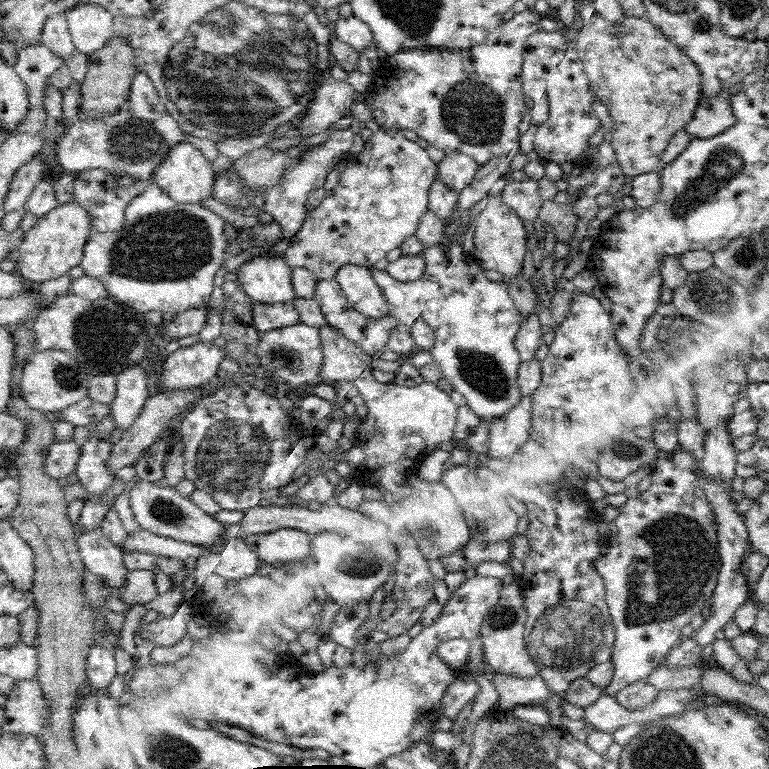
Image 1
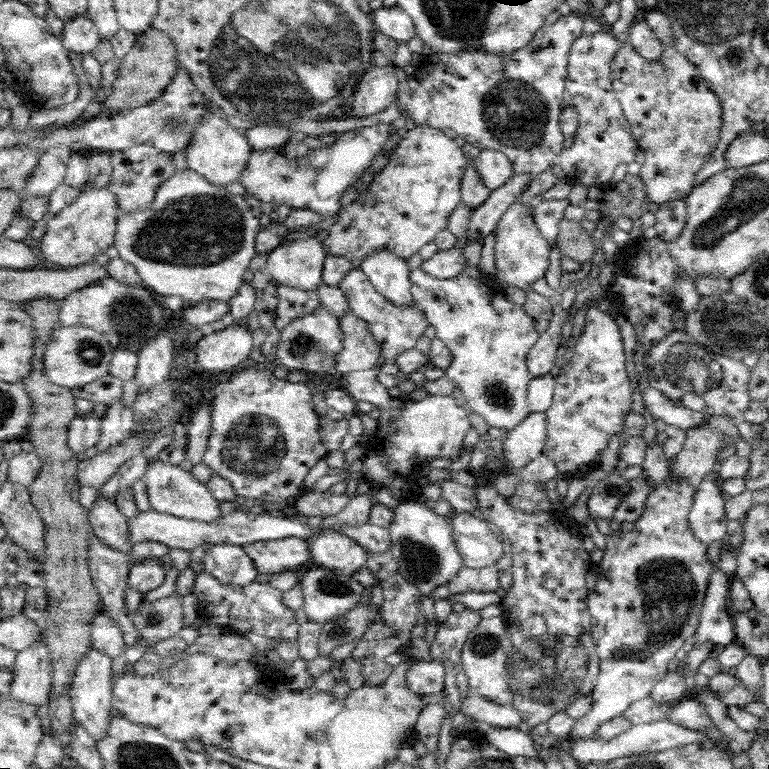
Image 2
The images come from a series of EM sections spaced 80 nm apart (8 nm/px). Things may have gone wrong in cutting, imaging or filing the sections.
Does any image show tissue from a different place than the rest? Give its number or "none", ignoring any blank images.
none

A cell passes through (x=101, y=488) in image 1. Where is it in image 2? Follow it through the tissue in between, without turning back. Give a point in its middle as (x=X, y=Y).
(x=118, y=424)

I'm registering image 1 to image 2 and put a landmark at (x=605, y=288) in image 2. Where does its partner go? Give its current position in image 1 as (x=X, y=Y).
(x=585, y=263)

